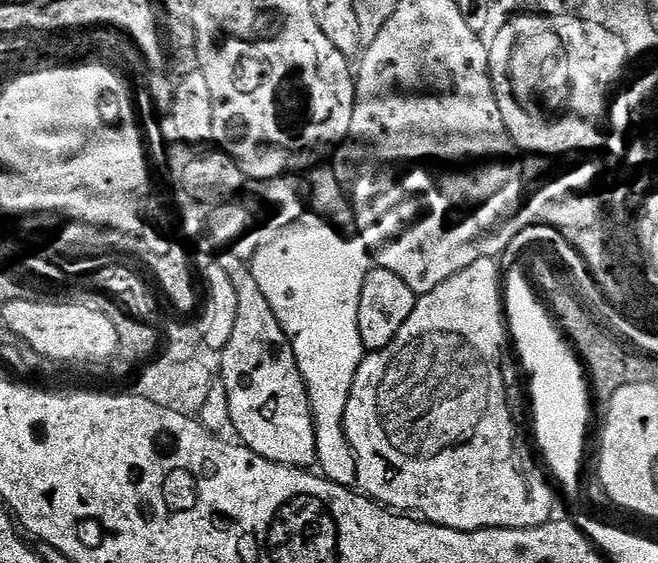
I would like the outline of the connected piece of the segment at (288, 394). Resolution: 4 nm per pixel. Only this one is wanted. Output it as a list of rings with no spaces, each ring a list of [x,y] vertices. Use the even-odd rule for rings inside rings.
[[[231,250],[221,251],[218,255],[214,263],[233,283],[238,313],[230,342],[226,342],[218,354],[218,384],[228,403],[226,418],[240,435],[237,436],[239,443],[254,454],[275,464],[311,469],[317,463],[316,423],[312,420],[308,388],[304,385],[292,343],[260,291],[251,265]]]

